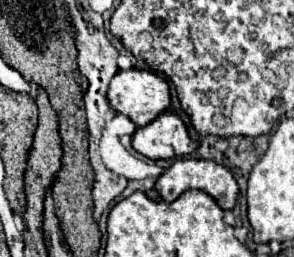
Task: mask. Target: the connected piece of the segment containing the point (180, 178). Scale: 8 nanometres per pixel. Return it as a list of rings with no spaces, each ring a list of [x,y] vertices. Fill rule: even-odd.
[[[179,159],[175,161],[169,169],[163,171],[163,175],[157,177],[155,181],[155,189],[157,193],[161,195],[163,201],[171,203],[175,201],[181,193],[185,193],[187,189],[197,189],[197,191],[205,191],[207,195],[211,195],[217,205],[227,211],[227,209],[233,209],[235,201],[237,201],[237,193],[239,193],[239,187],[237,187],[237,181],[233,179],[233,175],[229,173],[229,169],[225,169],[223,165],[215,163],[215,161],[203,161],[203,159]]]

